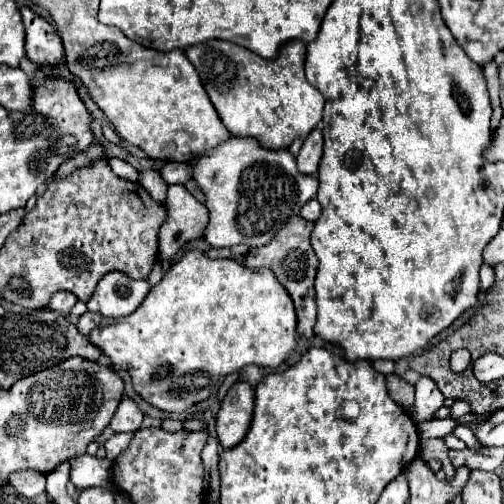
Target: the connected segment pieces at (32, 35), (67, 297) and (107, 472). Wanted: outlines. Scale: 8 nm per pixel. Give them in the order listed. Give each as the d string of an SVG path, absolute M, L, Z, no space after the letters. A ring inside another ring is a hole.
M21 8L25 26L25 54L37 66L55 68L65 60L63 44L55 28L31 8Z
M57 292L57 294L51 298L49 308L51 308L51 310L57 310L57 312L61 312L61 314L69 314L71 308L75 306L75 302L77 302L77 296L75 296L75 294L71 294L71 292Z
M97 456L71 458L71 482L75 488L105 488L111 484L111 460Z

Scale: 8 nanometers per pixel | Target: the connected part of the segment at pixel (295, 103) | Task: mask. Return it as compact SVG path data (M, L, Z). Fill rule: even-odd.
M225 40L191 46L185 54L199 72L209 100L231 136L253 136L263 148L289 148L295 138L305 138L319 126L325 98L305 78L305 42L287 42L275 60L265 60Z

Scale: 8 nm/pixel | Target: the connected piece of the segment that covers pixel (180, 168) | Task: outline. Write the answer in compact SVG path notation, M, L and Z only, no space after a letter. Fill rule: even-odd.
M167 162L167 164L163 164L159 174L161 174L161 178L167 184L185 184L187 178L191 178L189 168L183 166L181 162Z

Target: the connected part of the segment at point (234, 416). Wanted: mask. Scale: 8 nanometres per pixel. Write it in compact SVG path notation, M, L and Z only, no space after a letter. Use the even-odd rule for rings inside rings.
M237 382L225 396L217 412L217 438L223 448L237 446L251 426L251 414L255 406L255 390L247 382Z

